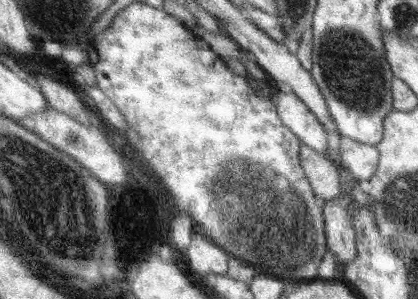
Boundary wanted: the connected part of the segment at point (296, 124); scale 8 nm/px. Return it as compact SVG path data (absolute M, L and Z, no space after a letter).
M277 91L272 101L276 103L280 118L289 130L300 137L303 144L319 154L327 155L327 131L323 123L307 108L295 93Z

